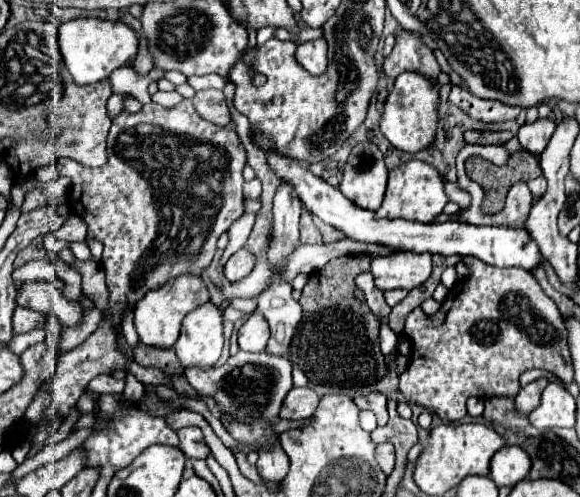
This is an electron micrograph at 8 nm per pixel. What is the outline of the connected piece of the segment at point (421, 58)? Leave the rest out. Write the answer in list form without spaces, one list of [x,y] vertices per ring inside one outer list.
[[[400,29],[396,33],[396,45],[384,61],[384,73],[394,79],[404,71],[418,71],[436,79],[440,73],[440,65],[432,49],[424,45],[418,33]]]

